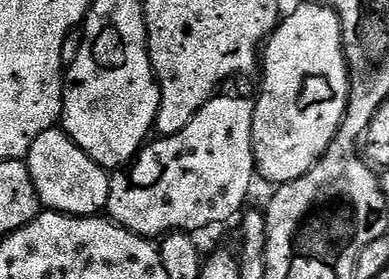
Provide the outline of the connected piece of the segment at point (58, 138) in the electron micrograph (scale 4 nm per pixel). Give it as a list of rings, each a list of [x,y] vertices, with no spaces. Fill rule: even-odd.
[[[53,128],[42,132],[26,155],[28,171],[34,180],[34,188],[45,211],[57,214],[73,214],[75,218],[90,218],[99,215],[108,205],[110,174],[100,166],[63,129]]]

